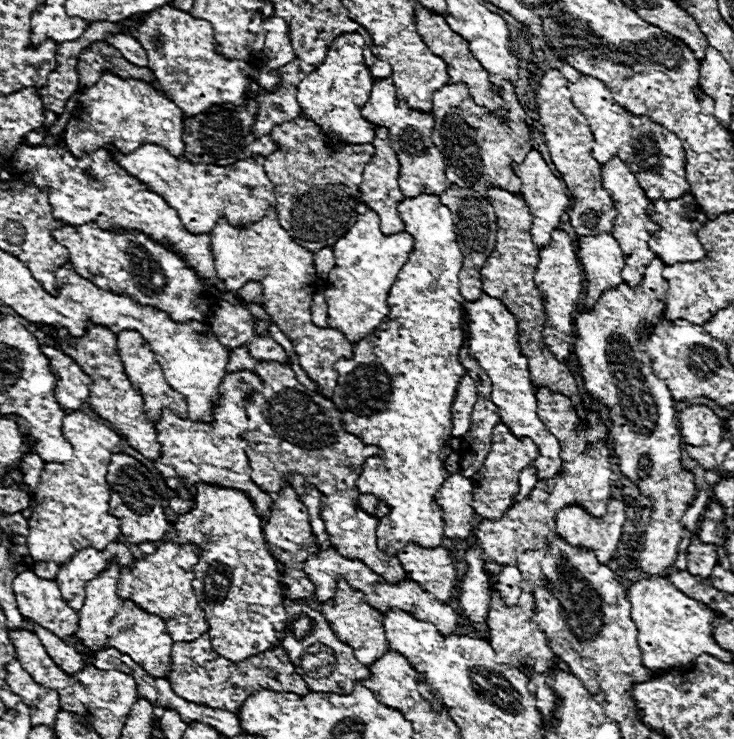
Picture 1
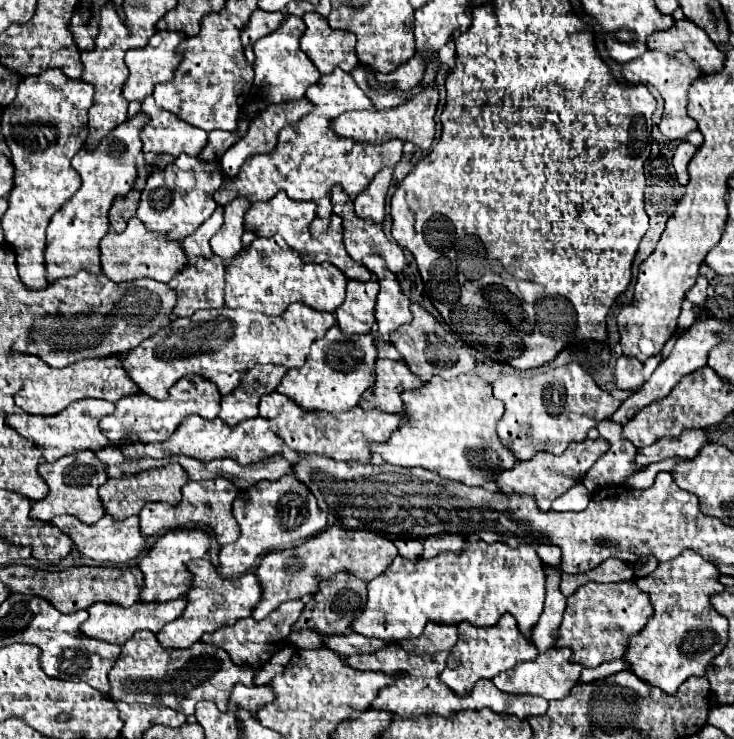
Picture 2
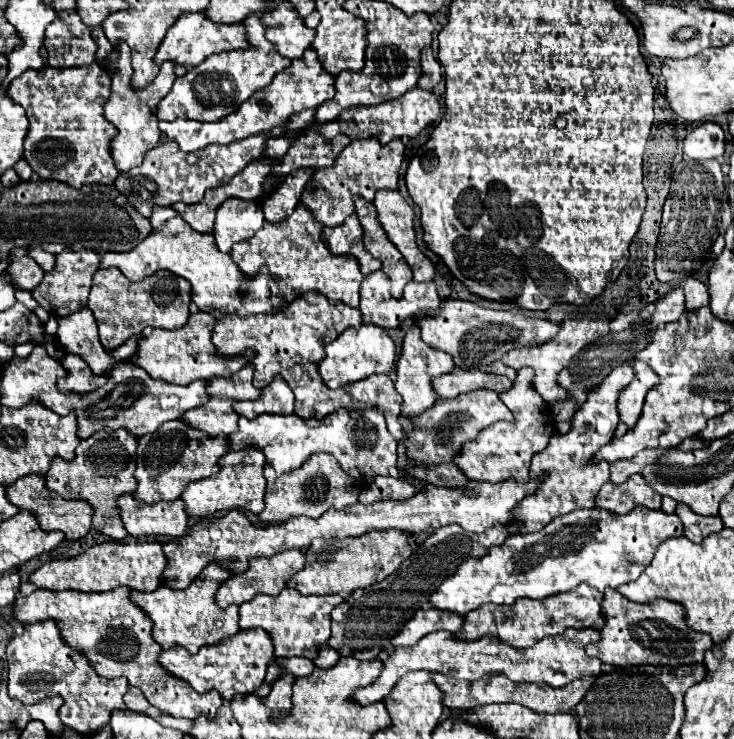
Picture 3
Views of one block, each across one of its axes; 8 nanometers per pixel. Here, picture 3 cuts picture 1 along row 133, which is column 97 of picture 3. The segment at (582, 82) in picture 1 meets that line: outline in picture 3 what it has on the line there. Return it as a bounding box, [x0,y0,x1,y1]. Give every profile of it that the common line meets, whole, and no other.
[14,586,222,718]

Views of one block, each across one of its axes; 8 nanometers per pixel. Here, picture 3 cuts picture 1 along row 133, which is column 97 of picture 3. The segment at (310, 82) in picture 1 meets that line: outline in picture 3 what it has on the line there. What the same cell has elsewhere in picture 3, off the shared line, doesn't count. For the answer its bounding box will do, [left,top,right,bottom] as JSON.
[56,308,142,374]

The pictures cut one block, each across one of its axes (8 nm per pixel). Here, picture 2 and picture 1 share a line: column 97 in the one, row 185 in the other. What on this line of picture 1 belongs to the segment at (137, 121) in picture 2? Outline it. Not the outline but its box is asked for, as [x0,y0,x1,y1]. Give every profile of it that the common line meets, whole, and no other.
[116,144,274,234]

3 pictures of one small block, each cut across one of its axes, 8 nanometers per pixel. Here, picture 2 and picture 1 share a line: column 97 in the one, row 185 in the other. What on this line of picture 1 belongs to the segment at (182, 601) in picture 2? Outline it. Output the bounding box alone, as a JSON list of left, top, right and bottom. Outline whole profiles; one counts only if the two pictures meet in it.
[602,158,658,286]

